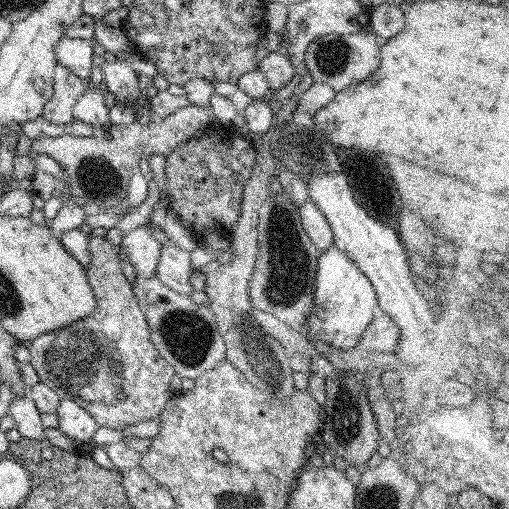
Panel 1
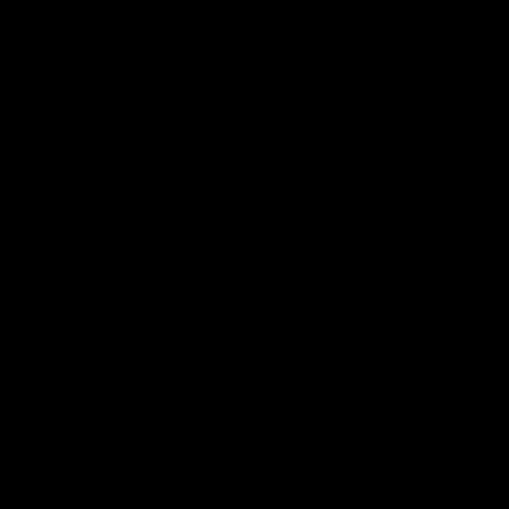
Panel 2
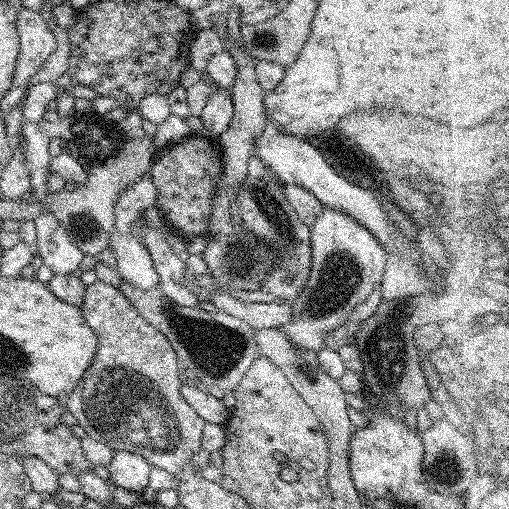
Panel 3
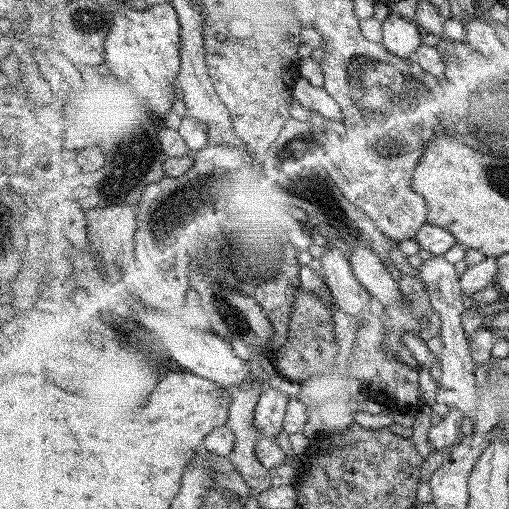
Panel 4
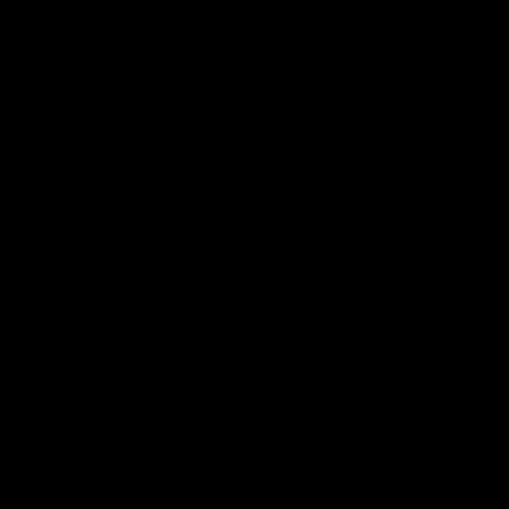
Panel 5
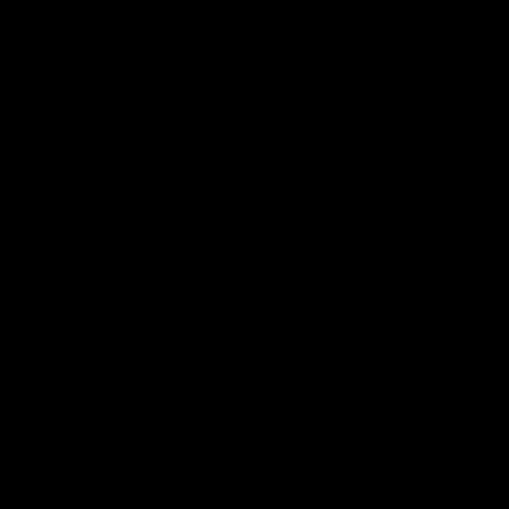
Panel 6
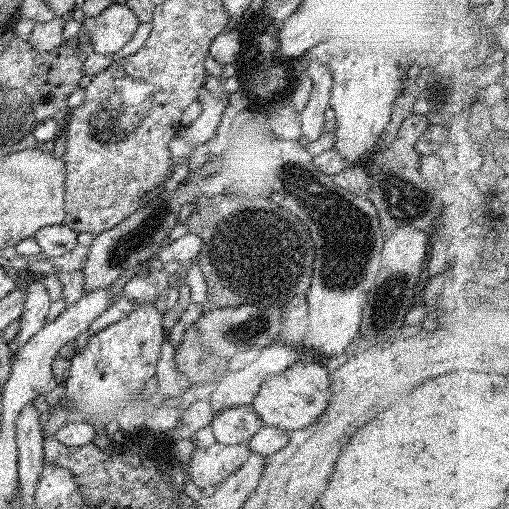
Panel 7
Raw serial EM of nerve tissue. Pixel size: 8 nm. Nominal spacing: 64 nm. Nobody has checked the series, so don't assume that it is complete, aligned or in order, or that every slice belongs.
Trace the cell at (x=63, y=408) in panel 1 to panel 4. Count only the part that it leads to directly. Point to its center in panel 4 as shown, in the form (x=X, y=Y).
(x=399, y=35)

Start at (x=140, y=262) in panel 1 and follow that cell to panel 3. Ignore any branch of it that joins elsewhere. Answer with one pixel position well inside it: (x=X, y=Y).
(x=134, y=262)

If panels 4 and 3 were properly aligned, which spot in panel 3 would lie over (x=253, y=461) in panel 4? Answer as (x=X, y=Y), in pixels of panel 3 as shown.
(x=234, y=55)

